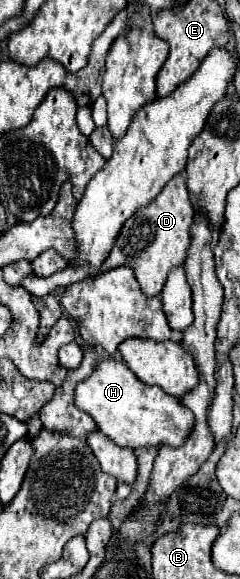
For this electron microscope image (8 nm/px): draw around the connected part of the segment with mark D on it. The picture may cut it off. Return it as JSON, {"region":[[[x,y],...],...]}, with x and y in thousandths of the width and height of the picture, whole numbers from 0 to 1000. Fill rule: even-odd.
{"region":[[[738,302],[688,320],[688,326],[604,358],[571,361],[554,375],[521,382],[504,392],[479,423],[404,475],[463,468],[479,461],[546,461],[571,475],[571,485],[613,513],[654,513],[679,503],[704,465],[738,465],[771,458],[779,434],[796,423],[796,389],[804,389],[804,351],[788,344],[788,330],[771,320],[771,306]]]}

